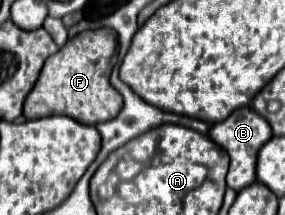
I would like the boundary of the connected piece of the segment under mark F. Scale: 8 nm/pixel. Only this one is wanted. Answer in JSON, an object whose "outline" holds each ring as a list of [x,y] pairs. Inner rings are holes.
{"outline":[[[94,29],[78,33],[66,45],[46,59],[42,73],[24,101],[24,117],[40,119],[50,115],[68,115],[86,125],[96,125],[118,115],[122,95],[110,85],[112,57],[116,53],[116,33],[112,29]]]}

